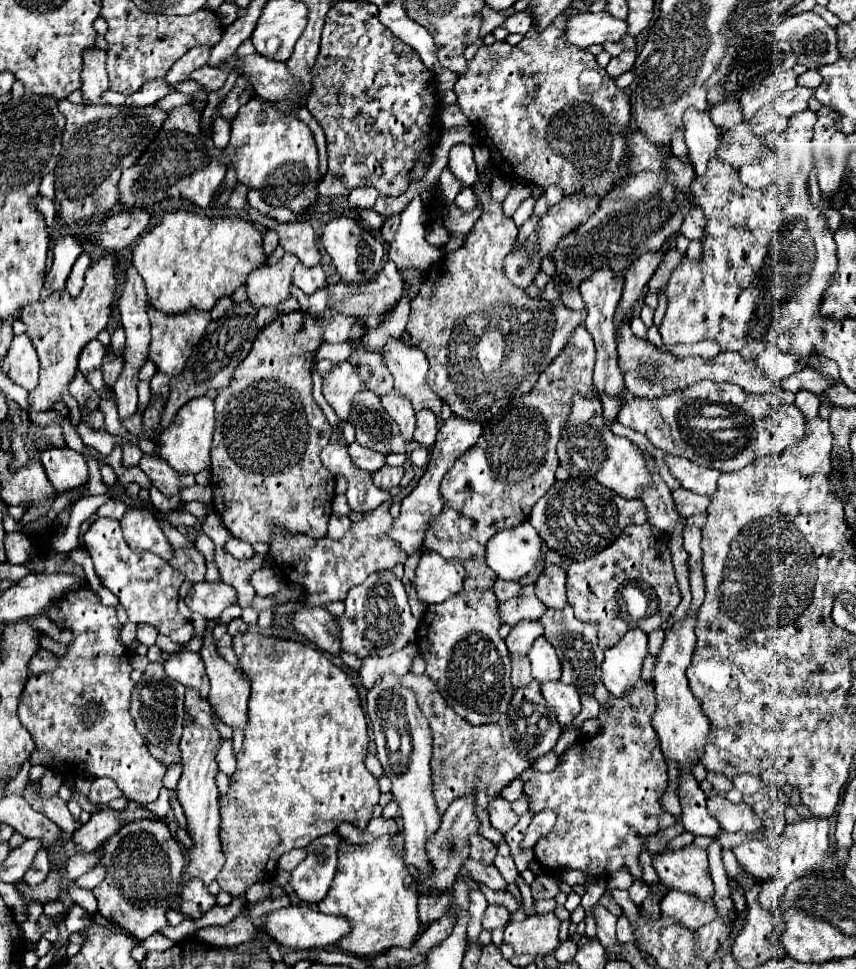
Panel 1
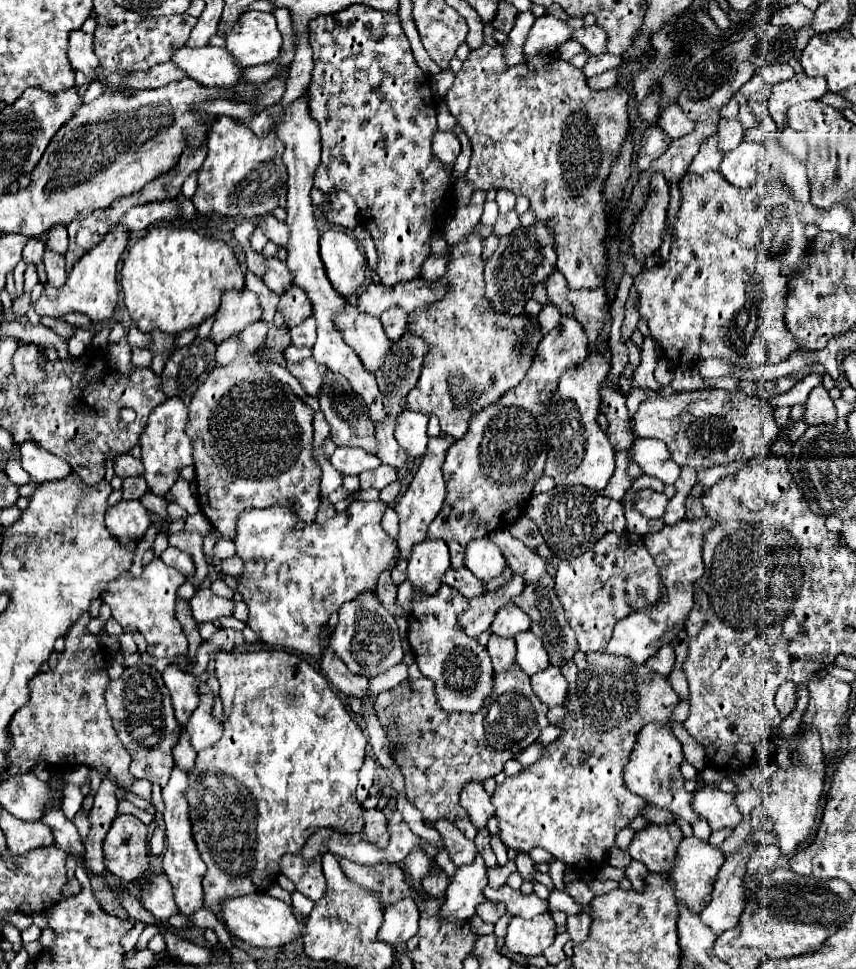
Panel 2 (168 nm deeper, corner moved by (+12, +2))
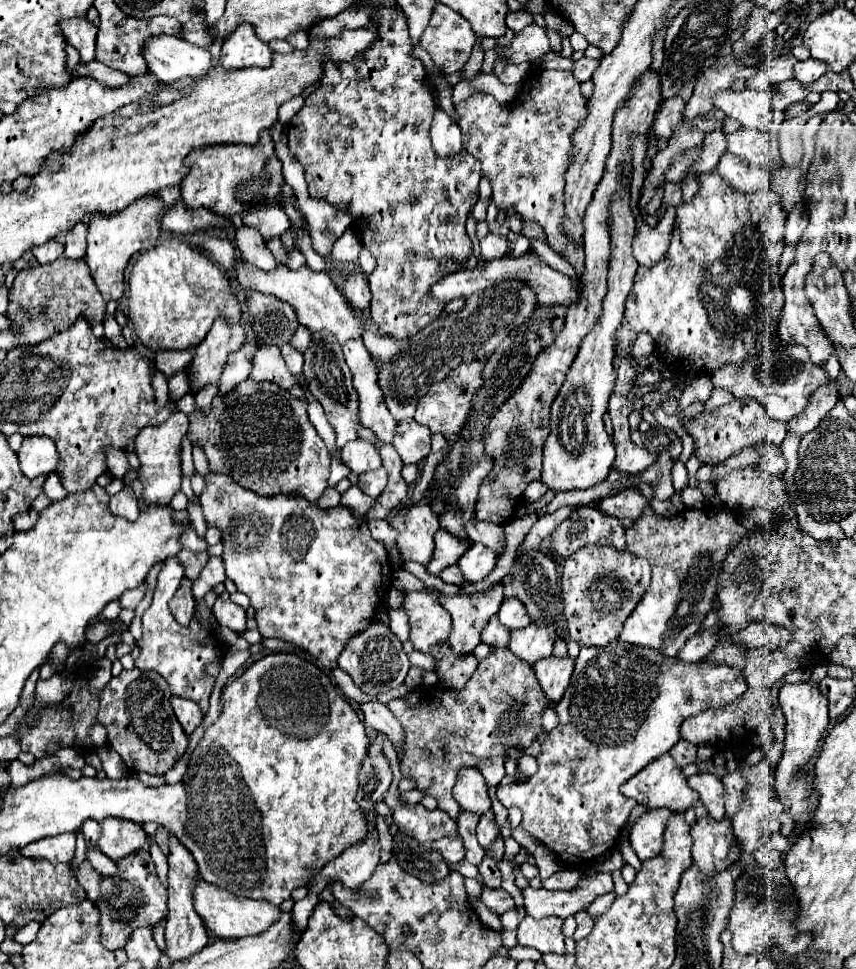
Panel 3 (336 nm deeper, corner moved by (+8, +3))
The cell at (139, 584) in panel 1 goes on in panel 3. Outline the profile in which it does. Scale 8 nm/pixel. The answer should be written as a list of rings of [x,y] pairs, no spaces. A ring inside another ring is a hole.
[[[167,559],[159,577],[157,577],[157,589],[151,601],[151,607],[143,613],[141,623],[143,623],[143,637],[137,643],[139,647],[139,657],[135,661],[135,667],[141,671],[157,671],[161,677],[165,677],[167,685],[171,687],[173,695],[179,697],[187,697],[191,701],[195,701],[203,713],[207,713],[209,709],[209,695],[213,691],[215,685],[215,677],[205,673],[205,667],[217,659],[223,661],[223,647],[219,645],[217,637],[213,631],[205,629],[195,617],[191,619],[191,623],[187,627],[179,625],[173,615],[169,613],[169,597],[171,593],[177,591],[179,583],[183,579],[183,567],[179,563],[179,559]]]

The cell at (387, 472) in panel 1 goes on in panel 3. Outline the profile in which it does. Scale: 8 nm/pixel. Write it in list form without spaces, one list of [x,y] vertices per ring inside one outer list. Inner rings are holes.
[[[381,467],[381,469],[375,469],[375,471],[361,473],[357,485],[359,485],[359,489],[361,489],[365,495],[377,497],[377,495],[385,489],[385,485],[387,485],[387,473],[385,473],[383,467]]]

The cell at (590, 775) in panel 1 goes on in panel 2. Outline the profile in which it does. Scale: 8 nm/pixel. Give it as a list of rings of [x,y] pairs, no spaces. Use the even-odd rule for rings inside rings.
[[[589,652],[587,668],[577,680],[577,690],[565,702],[571,714],[559,722],[563,734],[545,748],[539,762],[527,766],[519,776],[507,778],[491,796],[501,822],[501,840],[505,846],[515,848],[517,852],[529,852],[539,846],[571,868],[585,872],[599,868],[607,858],[607,850],[615,846],[617,832],[629,826],[629,822],[647,806],[647,802],[641,796],[631,794],[623,782],[623,768],[629,762],[637,734],[645,722],[669,722],[679,700],[679,694],[669,686],[667,678],[647,670],[645,666],[633,666],[633,662],[613,658],[611,654]]]

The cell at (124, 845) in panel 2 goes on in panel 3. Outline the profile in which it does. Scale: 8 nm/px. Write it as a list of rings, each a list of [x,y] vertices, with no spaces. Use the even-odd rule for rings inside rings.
[[[107,817],[101,821],[99,849],[111,859],[117,861],[133,851],[139,851],[147,841],[147,835],[141,825],[131,821],[121,821],[115,817]]]

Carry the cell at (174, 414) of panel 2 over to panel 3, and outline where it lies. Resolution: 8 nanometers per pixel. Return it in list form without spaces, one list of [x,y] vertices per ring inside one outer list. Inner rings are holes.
[[[173,411],[171,417],[159,425],[159,427],[145,427],[141,433],[135,437],[135,455],[139,459],[139,471],[137,477],[143,483],[143,501],[145,503],[159,503],[167,505],[173,495],[181,487],[181,459],[179,459],[179,449],[181,449],[181,439],[185,437],[189,427],[189,419],[181,411]]]

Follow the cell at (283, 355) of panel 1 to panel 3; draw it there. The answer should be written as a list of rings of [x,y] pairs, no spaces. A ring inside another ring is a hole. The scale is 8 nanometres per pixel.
[[[245,379],[225,397],[215,397],[209,415],[201,415],[199,411],[195,411],[193,415],[189,415],[189,421],[189,437],[193,443],[197,441],[203,445],[203,451],[209,459],[209,469],[229,475],[241,487],[251,489],[257,495],[271,497],[279,493],[297,493],[317,503],[321,493],[327,489],[331,457],[323,439],[317,435],[307,417],[307,403],[303,399],[291,397],[285,389],[277,389],[277,385]]]

